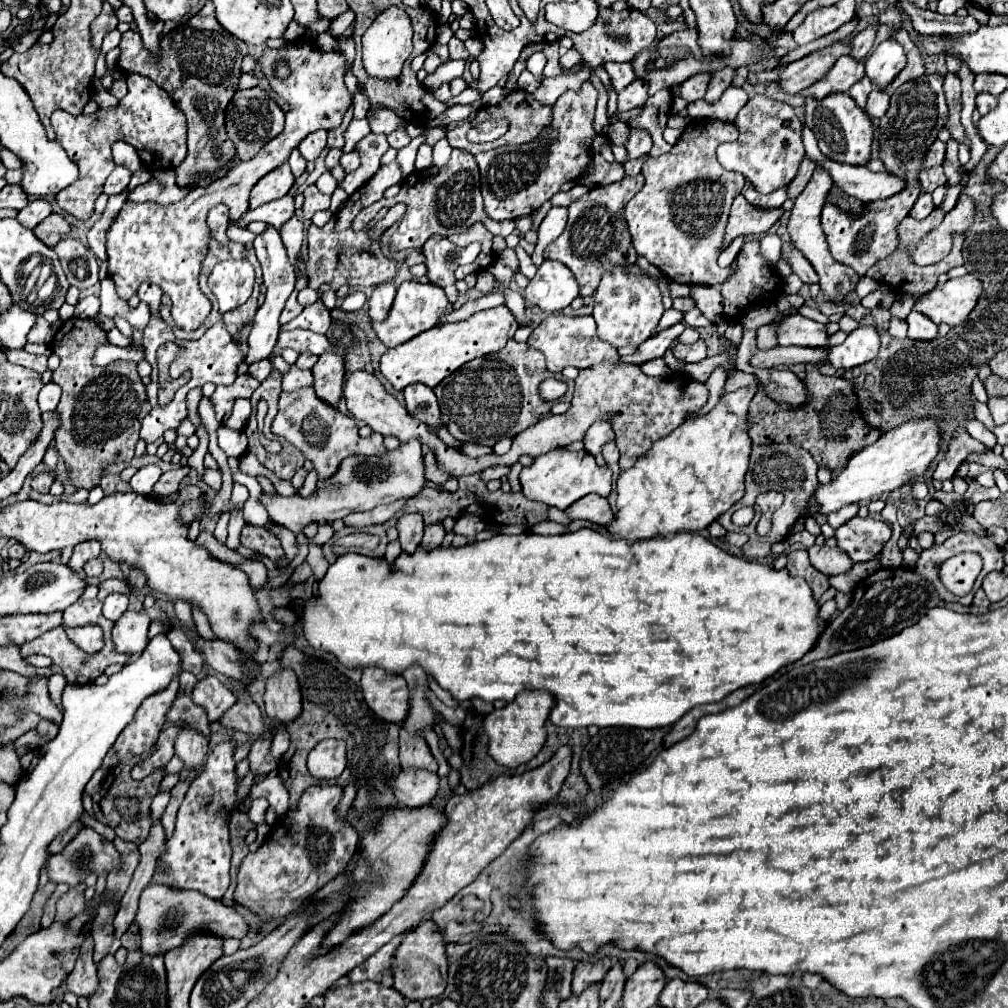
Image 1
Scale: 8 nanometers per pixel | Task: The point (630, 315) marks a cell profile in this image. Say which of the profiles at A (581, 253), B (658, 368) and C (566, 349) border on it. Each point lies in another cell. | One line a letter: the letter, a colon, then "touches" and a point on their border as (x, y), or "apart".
A: touches (607, 271)
B: apart
C: touches (598, 336)

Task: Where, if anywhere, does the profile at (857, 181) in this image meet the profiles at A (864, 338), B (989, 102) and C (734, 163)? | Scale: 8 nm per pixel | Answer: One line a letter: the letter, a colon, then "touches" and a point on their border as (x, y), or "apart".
A: apart
B: apart
C: touches (802, 141)

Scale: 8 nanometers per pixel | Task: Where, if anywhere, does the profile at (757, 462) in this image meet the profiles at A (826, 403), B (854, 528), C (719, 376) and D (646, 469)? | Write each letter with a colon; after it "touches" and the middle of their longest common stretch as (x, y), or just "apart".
A: touches (793, 444)
B: apart
C: apart
D: touches (745, 473)

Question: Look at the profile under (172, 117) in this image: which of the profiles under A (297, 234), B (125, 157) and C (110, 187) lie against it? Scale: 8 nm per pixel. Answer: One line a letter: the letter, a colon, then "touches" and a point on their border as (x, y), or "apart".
A: apart
B: touches (130, 145)
C: touches (106, 178)

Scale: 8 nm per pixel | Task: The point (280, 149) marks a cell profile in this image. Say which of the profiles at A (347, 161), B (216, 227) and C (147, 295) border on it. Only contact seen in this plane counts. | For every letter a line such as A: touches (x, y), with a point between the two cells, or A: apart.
A: apart
B: touches (208, 212)
C: touches (152, 283)

